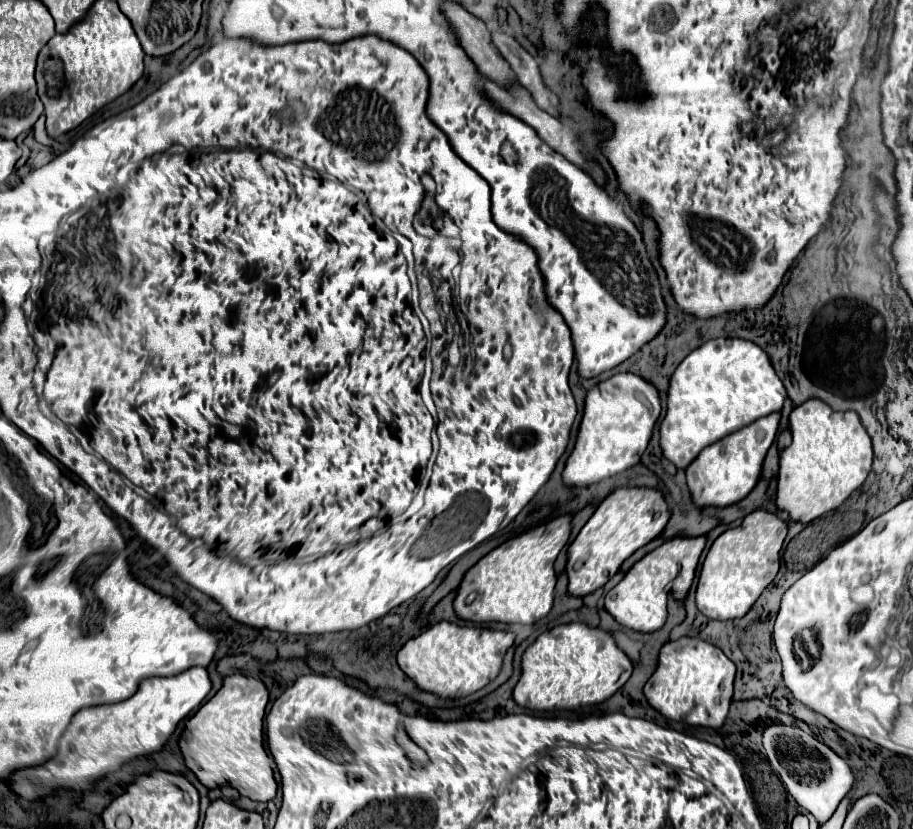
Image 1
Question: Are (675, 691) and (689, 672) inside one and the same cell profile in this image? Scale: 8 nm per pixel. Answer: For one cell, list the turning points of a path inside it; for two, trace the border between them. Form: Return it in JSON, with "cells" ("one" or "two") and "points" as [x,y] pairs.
{"cells":"one","points":[[685,682]]}

